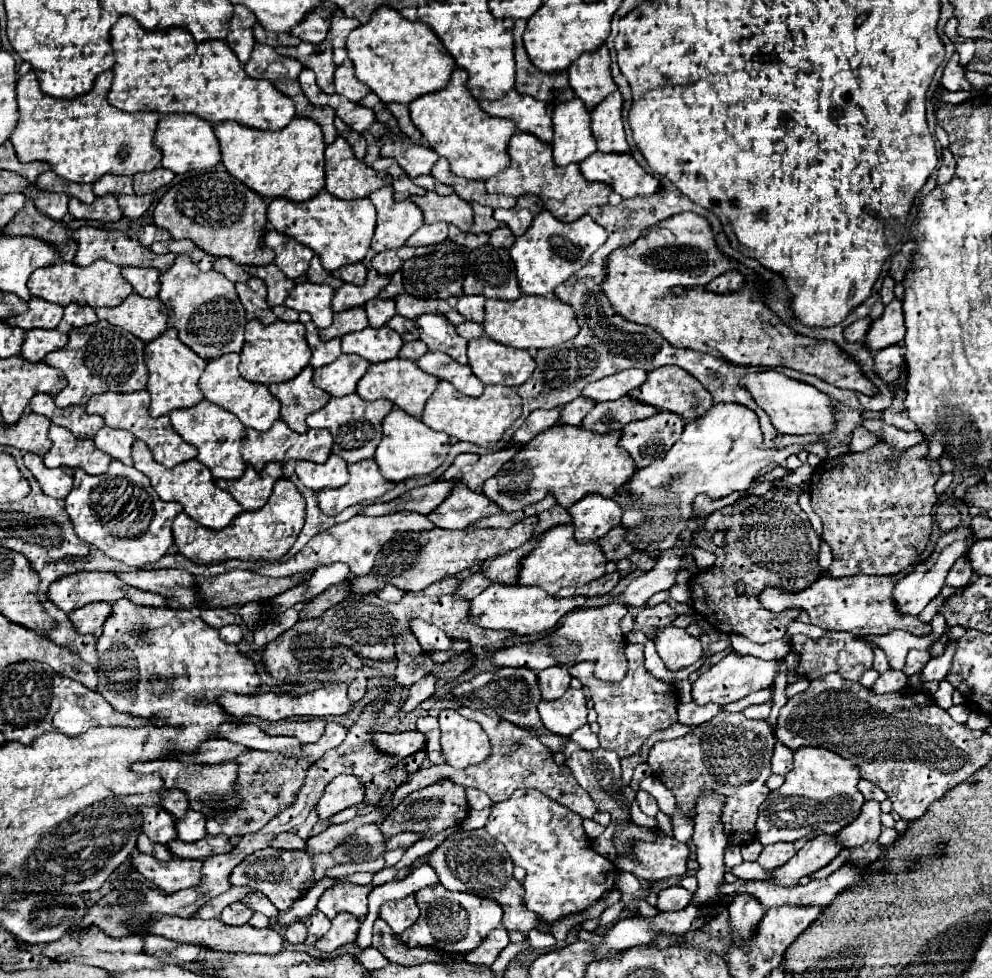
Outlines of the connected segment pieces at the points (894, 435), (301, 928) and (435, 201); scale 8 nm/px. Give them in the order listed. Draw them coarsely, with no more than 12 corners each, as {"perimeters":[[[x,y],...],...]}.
{"perimeters":[[[865,420],[863,428],[879,442],[907,450],[925,440],[915,432],[905,432],[883,420]],[[301,920],[285,928],[285,940],[299,944],[307,936],[307,928]],[[457,194],[411,196],[427,224],[443,220],[461,232],[473,226],[471,204]]]}

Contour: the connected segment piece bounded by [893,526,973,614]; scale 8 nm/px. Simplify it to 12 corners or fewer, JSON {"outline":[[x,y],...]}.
{"outline":[[969,526],[943,534],[933,554],[893,592],[899,610],[921,614],[949,568],[973,542]]}

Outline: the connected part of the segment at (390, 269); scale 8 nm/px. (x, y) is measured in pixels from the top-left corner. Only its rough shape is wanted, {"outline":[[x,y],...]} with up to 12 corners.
{"outline":[[395,250],[375,254],[371,268],[393,274],[403,266]]}

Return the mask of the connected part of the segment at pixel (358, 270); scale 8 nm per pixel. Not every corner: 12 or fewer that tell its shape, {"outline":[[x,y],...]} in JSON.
{"outline":[[363,262],[343,266],[343,282],[365,284],[367,268]]}

